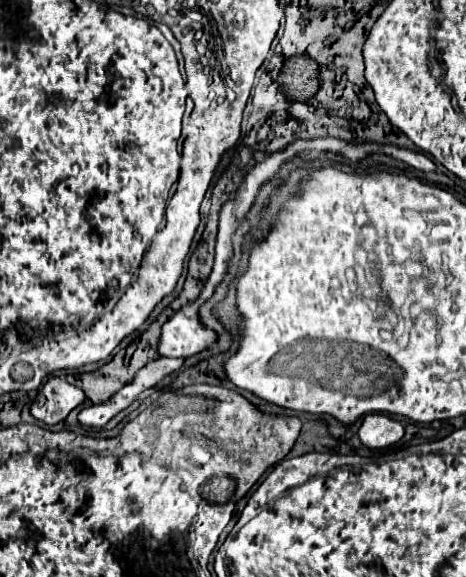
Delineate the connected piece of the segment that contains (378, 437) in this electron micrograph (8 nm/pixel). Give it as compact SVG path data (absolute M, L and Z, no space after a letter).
M369 413L359 427L359 439L369 449L385 449L403 437L403 425L387 415Z

